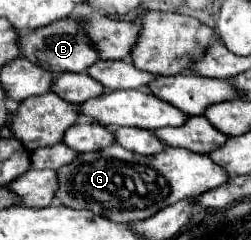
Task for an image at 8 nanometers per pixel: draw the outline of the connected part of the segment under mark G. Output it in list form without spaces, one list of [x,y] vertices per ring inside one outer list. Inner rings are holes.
[[[115,143],[95,153],[83,153],[73,163],[61,167],[57,199],[67,207],[91,209],[117,221],[141,221],[171,203],[217,189],[225,181],[225,169],[213,163],[209,155],[181,147],[167,147],[157,155],[139,155]]]

